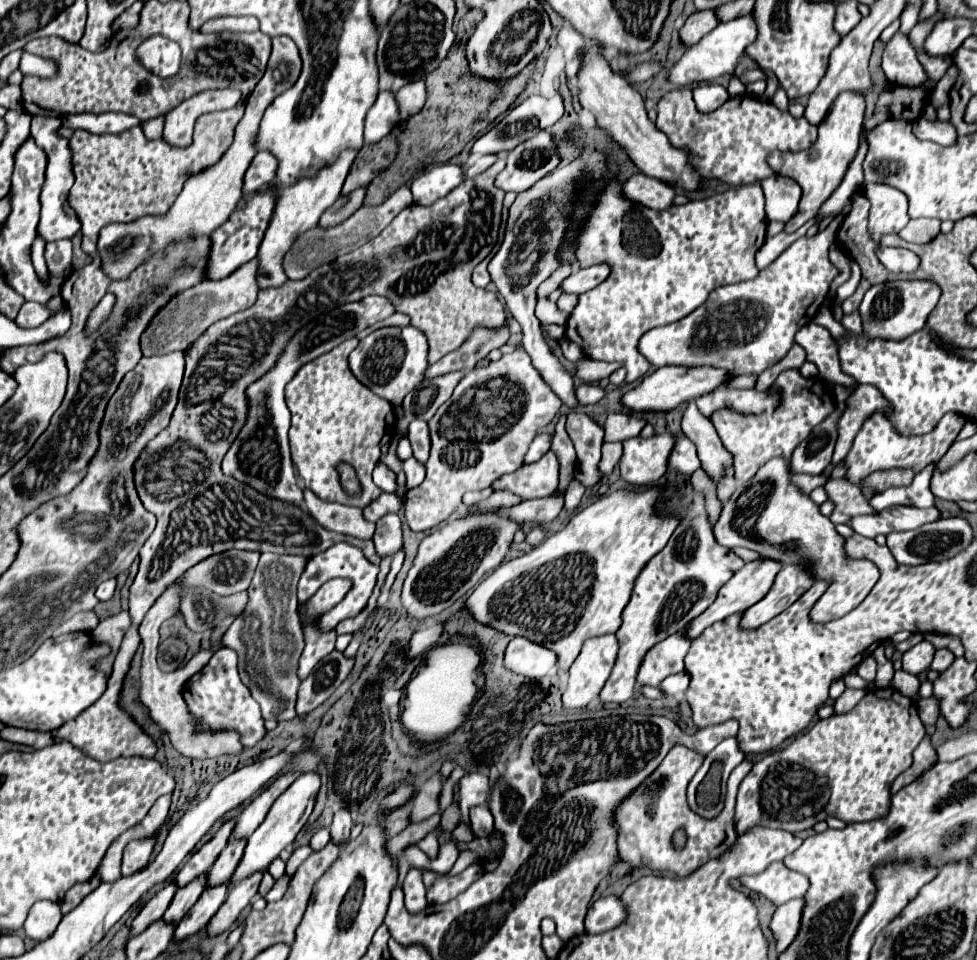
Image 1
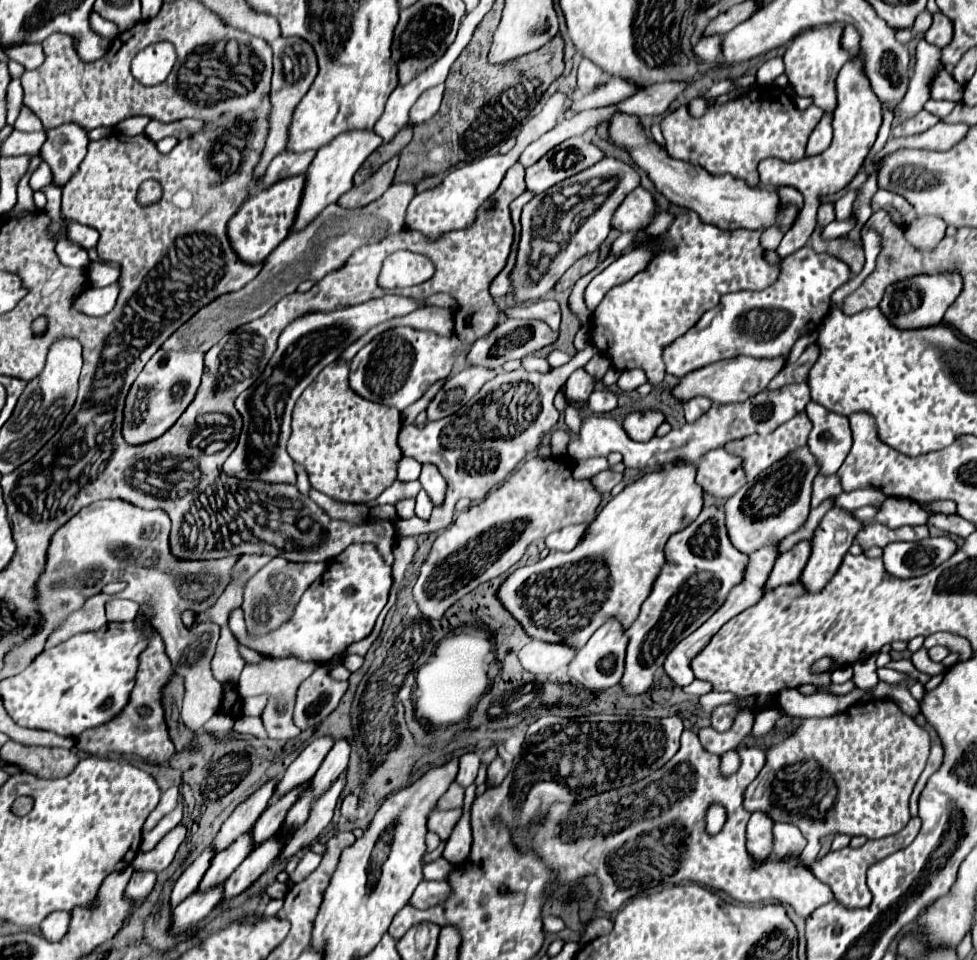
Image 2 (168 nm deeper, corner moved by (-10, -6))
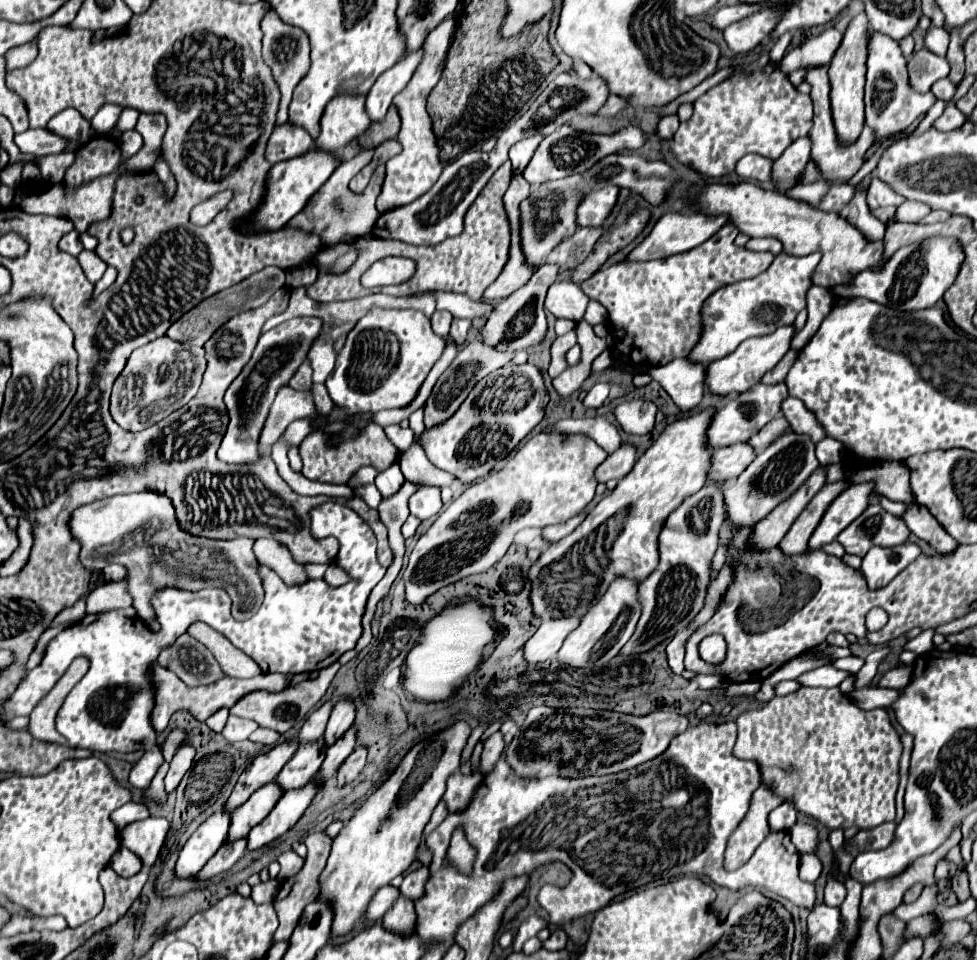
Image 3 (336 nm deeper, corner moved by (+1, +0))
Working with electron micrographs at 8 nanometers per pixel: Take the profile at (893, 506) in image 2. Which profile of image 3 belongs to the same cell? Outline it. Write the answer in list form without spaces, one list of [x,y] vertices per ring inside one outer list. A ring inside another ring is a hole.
[[[914,504],[900,518],[918,538],[930,542],[938,552],[950,552],[952,548],[956,548],[956,540],[940,526],[940,522],[928,512],[928,508]]]

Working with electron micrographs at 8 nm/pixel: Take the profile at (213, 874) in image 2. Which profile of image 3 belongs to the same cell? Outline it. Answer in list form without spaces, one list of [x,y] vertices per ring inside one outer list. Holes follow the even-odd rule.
[[[270,782],[264,788],[260,788],[258,792],[254,792],[250,796],[250,800],[242,804],[242,808],[232,812],[226,844],[246,838],[248,832],[270,814],[270,810],[276,806],[280,796],[282,796],[282,792],[280,792],[278,784],[274,784],[274,782]]]

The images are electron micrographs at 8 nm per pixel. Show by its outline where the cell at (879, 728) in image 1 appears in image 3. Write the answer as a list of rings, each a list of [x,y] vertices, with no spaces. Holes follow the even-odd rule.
[[[800,688],[788,696],[776,696],[762,708],[740,714],[736,724],[736,756],[754,760],[760,768],[762,784],[786,802],[792,802],[800,814],[818,820],[830,830],[846,830],[852,826],[870,830],[894,820],[902,742],[884,708],[862,710],[838,688]]]

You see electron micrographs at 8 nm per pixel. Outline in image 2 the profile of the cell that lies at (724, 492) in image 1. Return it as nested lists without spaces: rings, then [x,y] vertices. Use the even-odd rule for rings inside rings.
[[[725,448],[707,452],[697,466],[697,482],[717,498],[733,496],[745,484],[743,458],[727,454]]]

